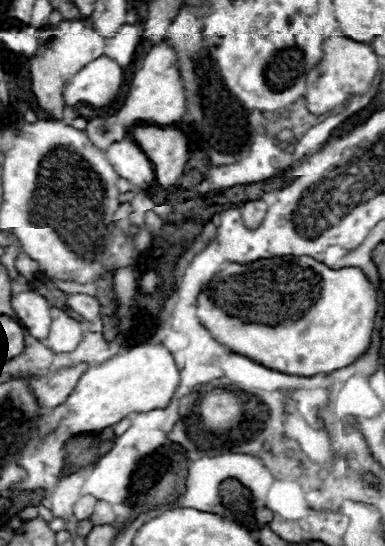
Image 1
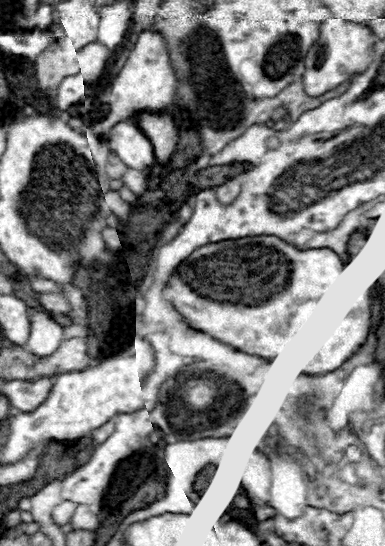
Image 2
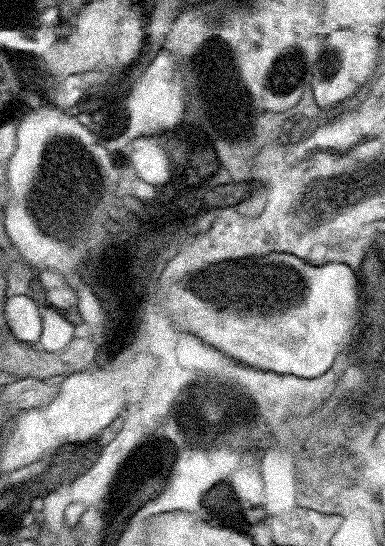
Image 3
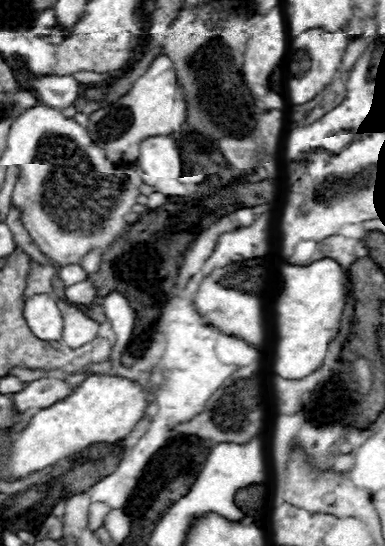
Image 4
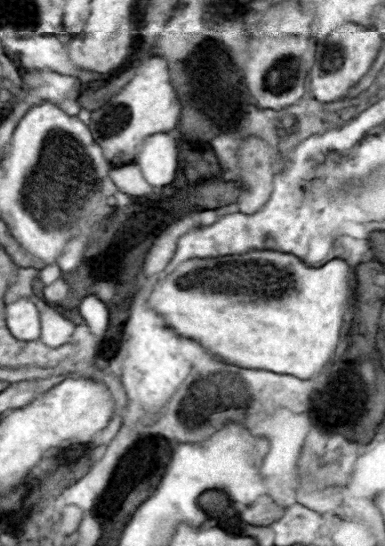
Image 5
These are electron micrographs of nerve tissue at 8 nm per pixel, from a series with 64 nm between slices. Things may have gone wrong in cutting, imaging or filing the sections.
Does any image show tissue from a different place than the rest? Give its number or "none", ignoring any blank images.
none

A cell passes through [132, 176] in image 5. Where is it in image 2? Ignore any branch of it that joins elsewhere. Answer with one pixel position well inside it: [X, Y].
[135, 181]

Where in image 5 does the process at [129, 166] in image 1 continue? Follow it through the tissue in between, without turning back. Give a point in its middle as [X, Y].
[159, 156]

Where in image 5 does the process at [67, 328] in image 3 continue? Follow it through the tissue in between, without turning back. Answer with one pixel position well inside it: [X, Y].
[56, 330]

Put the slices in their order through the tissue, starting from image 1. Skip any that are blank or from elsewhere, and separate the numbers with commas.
1, 2, 3, 4, 5

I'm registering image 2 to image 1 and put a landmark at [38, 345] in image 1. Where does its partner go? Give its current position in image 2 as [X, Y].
[18, 348]

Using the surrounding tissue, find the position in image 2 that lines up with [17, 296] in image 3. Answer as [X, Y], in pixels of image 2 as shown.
[4, 296]

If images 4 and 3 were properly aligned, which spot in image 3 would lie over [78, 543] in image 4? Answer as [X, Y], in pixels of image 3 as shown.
[54, 545]

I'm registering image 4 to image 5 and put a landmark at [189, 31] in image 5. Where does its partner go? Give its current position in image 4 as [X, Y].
[190, 32]

